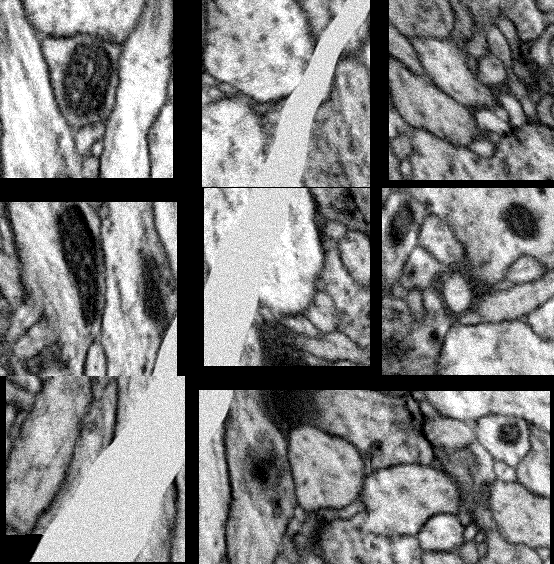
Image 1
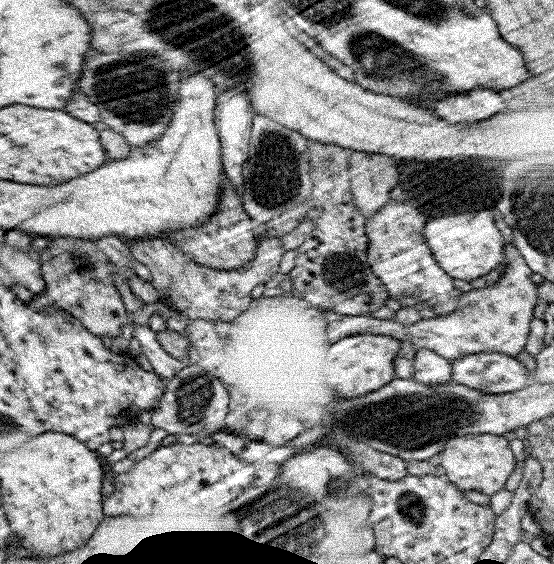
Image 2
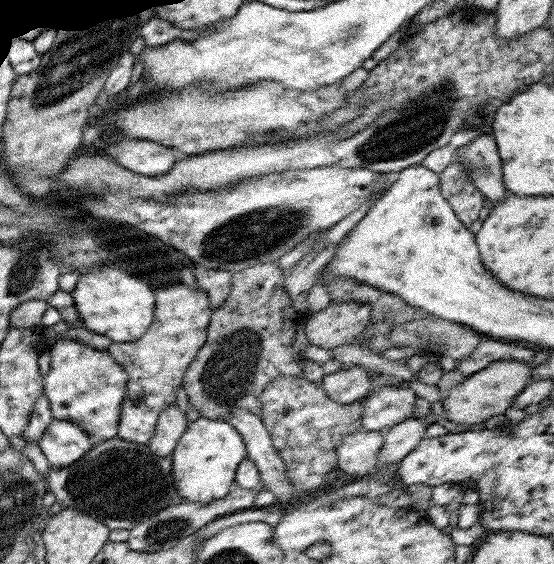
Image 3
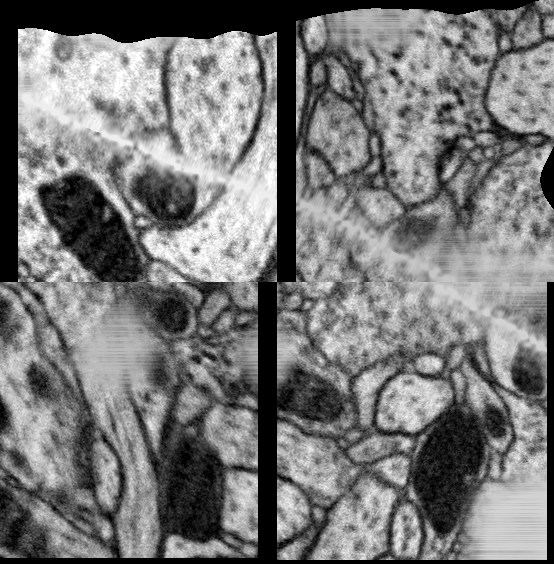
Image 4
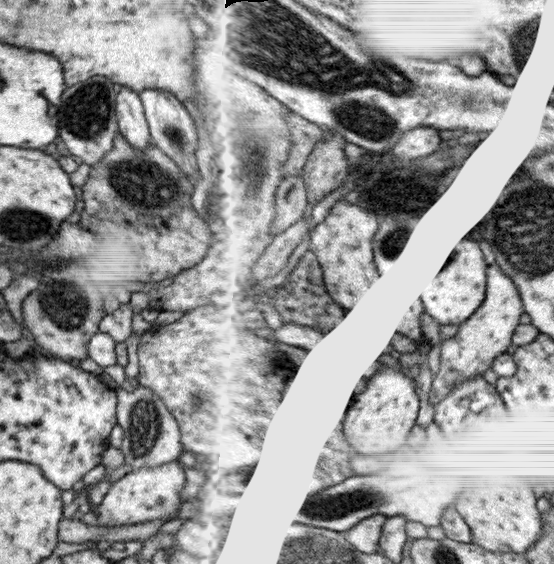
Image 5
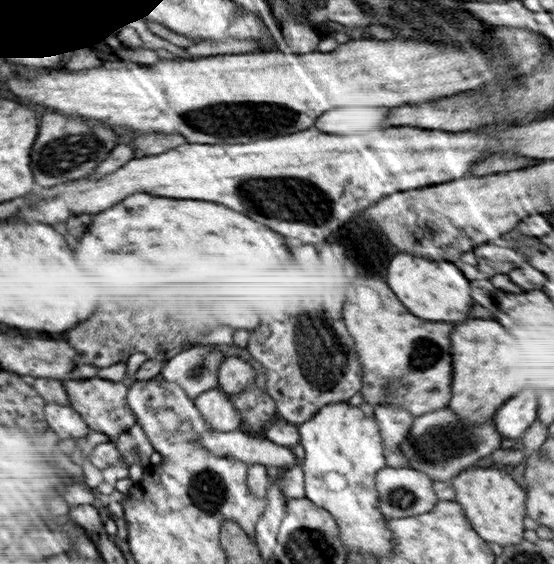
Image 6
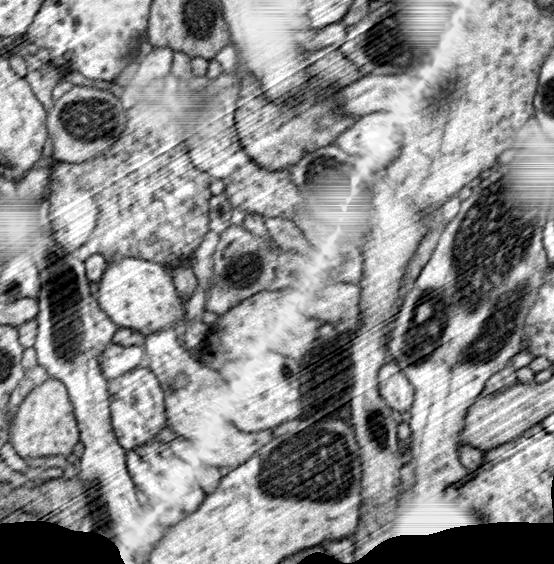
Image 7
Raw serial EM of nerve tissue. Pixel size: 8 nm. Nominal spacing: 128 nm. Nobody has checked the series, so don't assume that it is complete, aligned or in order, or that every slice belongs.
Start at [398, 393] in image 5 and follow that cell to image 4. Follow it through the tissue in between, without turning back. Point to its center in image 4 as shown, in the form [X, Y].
[411, 402]

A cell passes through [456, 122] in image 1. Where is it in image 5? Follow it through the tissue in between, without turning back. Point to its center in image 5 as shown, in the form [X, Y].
[70, 307]

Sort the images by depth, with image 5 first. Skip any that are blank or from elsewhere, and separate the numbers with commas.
5, 7, 2, 4, 3, 6, 1

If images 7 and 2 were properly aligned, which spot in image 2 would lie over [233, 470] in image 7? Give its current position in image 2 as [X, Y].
[541, 274]

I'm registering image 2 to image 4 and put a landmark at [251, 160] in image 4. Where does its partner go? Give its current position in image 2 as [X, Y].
[84, 184]

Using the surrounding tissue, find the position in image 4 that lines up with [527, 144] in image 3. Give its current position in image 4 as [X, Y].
[103, 98]

